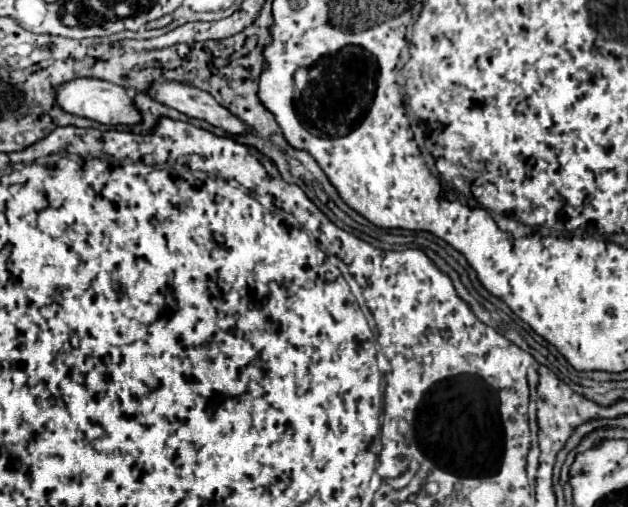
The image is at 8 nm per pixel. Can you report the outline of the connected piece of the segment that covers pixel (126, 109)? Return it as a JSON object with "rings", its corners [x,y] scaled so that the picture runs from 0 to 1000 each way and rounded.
{"rings":[[[124,154],[124,158],[92,166],[89,201],[102,221],[134,229],[159,245],[178,245],[178,249],[182,245],[220,245],[226,237],[204,178],[185,166],[175,166],[169,158],[156,158],[156,154]]]}

